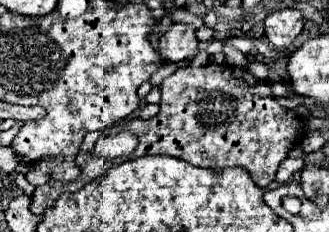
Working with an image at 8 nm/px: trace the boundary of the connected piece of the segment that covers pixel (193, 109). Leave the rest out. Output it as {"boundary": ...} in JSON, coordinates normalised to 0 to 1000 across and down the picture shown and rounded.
{"boundary":[[[620,280],[620,289],[547,289],[492,358],[486,487],[450,522],[395,513],[377,522],[377,556],[419,591],[419,634],[359,685],[316,685],[286,668],[286,625],[261,651],[261,703],[231,780],[146,780],[109,806],[97,841],[91,909],[122,927],[140,892],[164,884],[182,823],[237,823],[255,789],[322,746],[334,720],[432,677],[432,668],[517,668],[571,694],[596,720],[681,728],[742,720],[766,754],[784,806],[809,815],[839,772],[839,728],[875,651],[930,591],[924,522],[881,470],[845,453],[827,409],[827,366],[778,341],[754,297],[705,280]]]}

